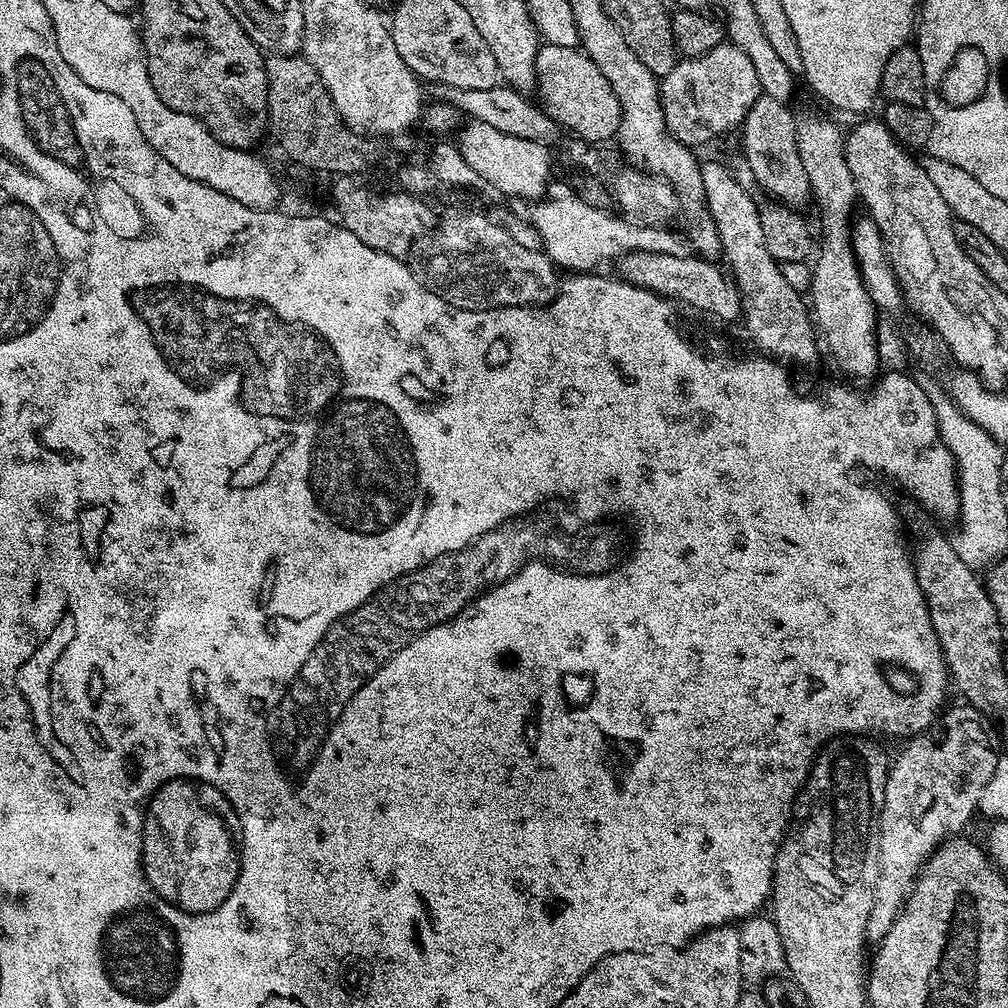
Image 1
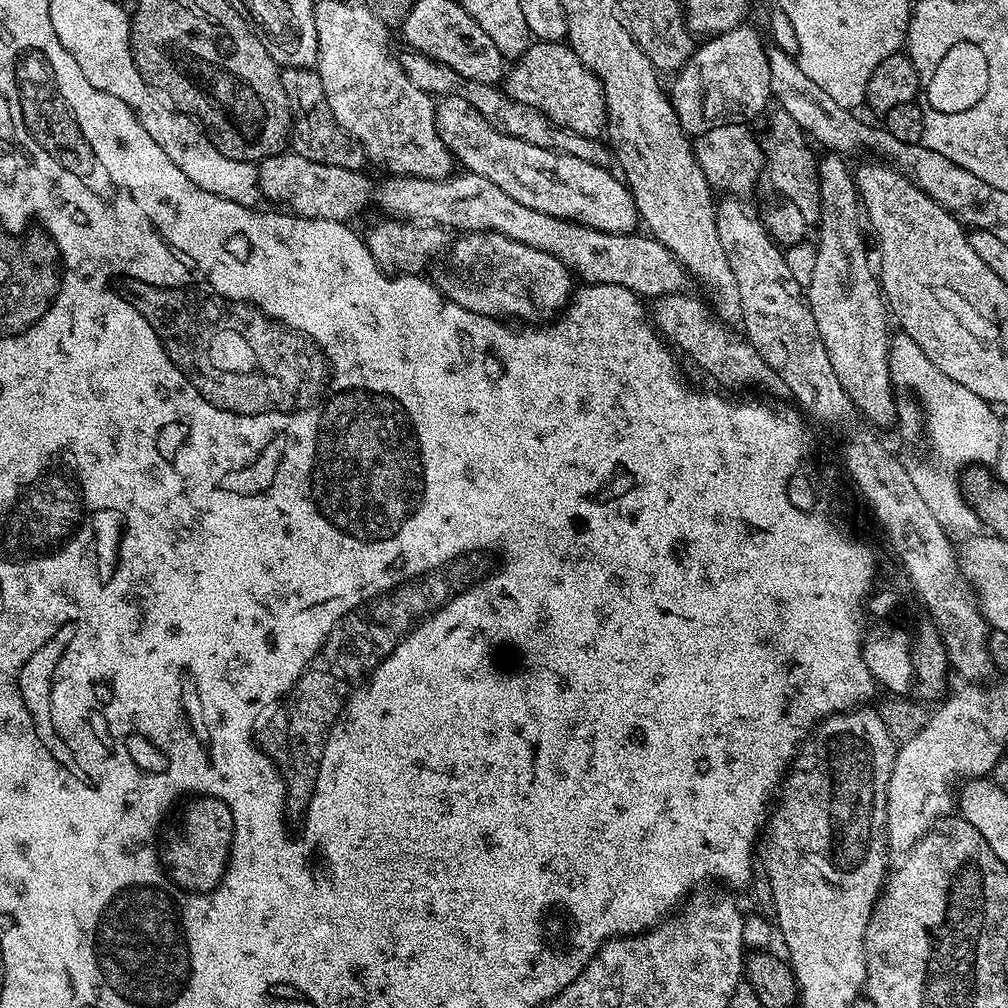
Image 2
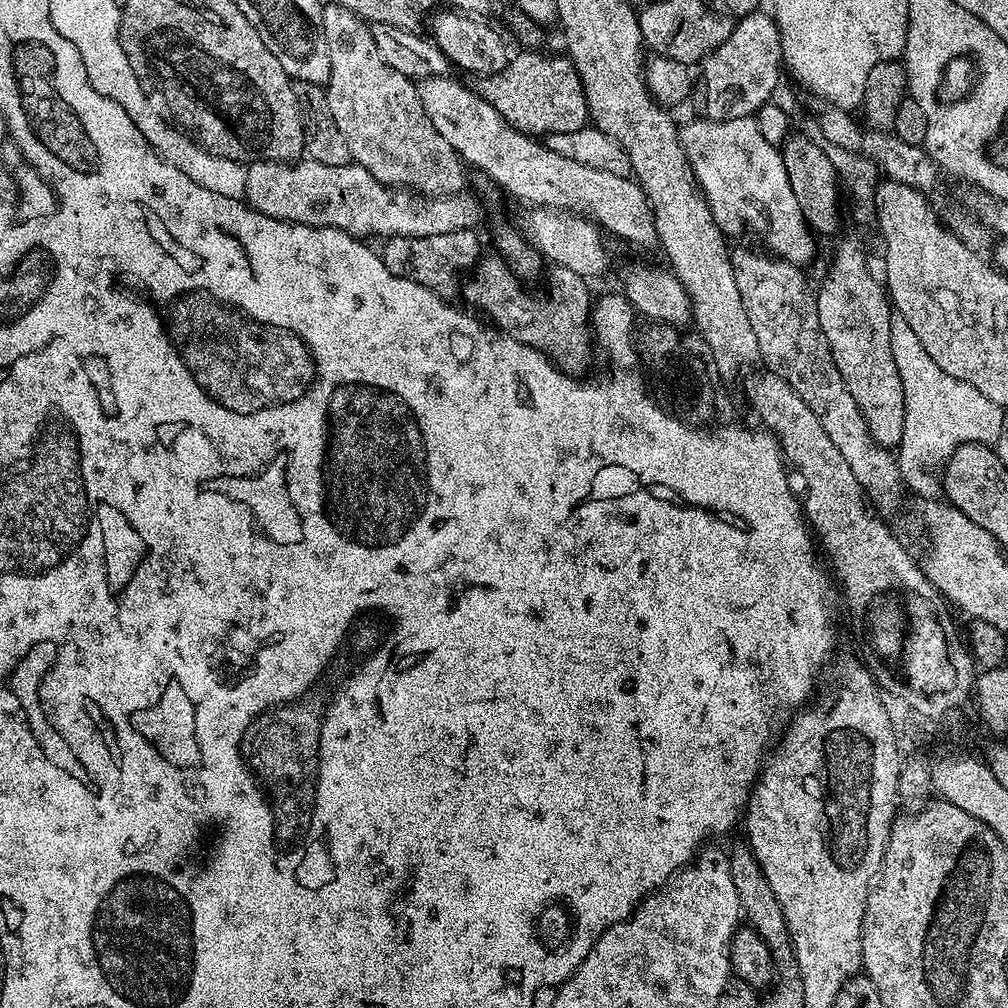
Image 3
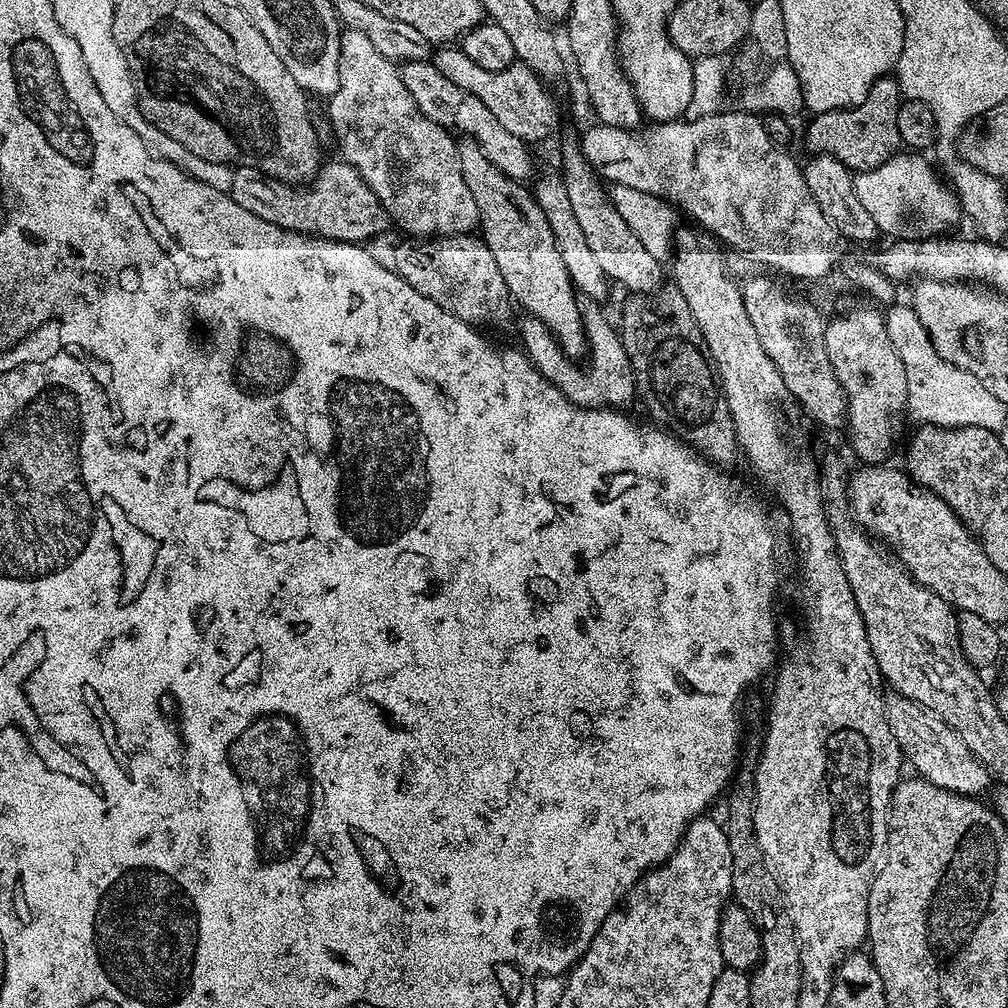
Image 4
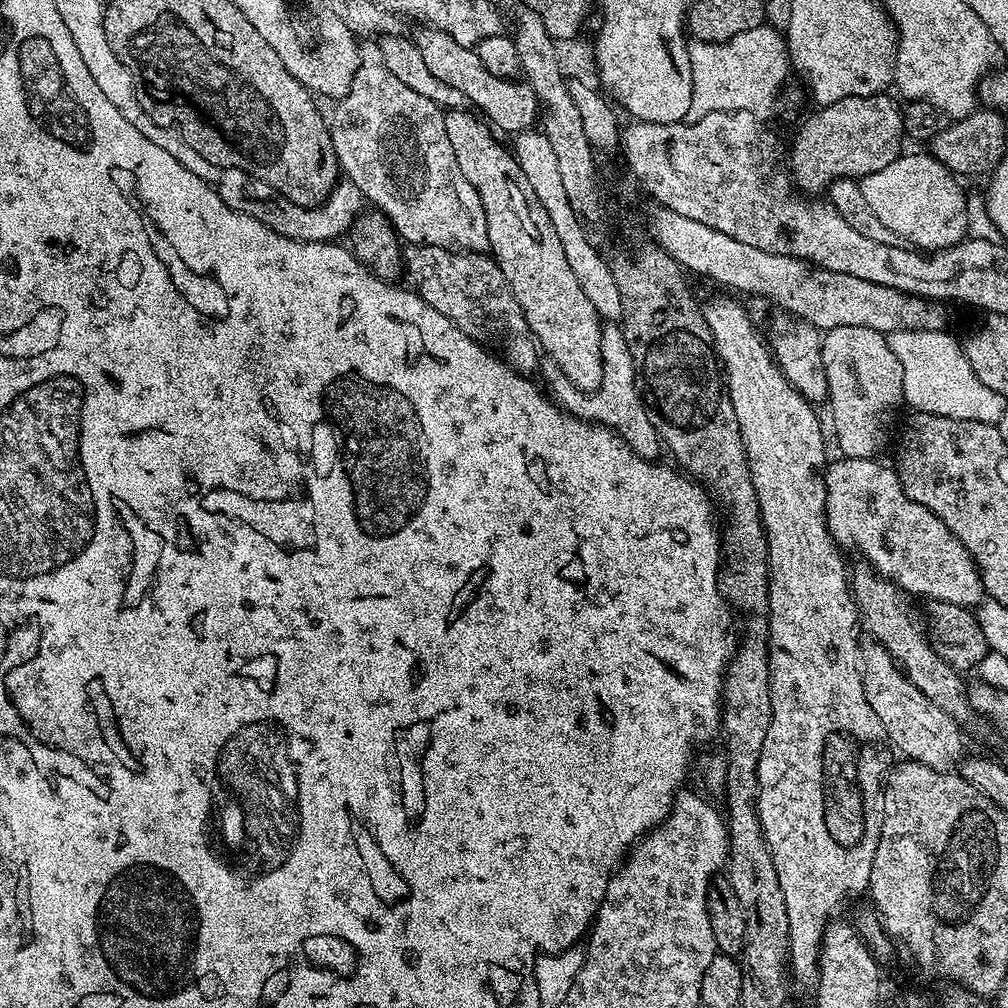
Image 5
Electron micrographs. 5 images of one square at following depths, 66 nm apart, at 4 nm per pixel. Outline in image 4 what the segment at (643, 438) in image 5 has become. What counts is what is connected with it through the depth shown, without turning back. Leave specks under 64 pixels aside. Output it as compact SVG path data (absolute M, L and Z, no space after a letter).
M587 298L579 301L584 334L588 337L586 361L588 368L579 368L579 363L562 350L556 335L543 322L533 316L525 315L520 324L520 340L523 351L529 360L544 377L565 394L570 402L580 408L614 408L627 409L631 400L637 399L636 376L632 373L632 363L626 354L626 346L622 346L622 338L617 325L604 317L599 303Z

